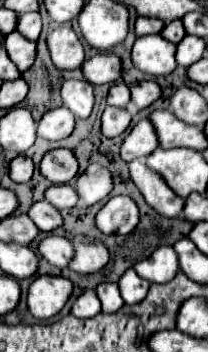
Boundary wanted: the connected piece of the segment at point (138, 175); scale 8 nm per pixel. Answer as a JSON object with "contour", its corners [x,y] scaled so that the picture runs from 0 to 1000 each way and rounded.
{"contour":[[[678,452],[630,457],[620,486],[630,486],[630,514],[659,526],[659,537],[678,543],[678,554],[716,577],[716,588],[736,588],[764,611],[793,611],[793,616],[851,616],[861,611],[889,571],[870,560],[851,560],[793,526],[774,497],[726,486]]]}

